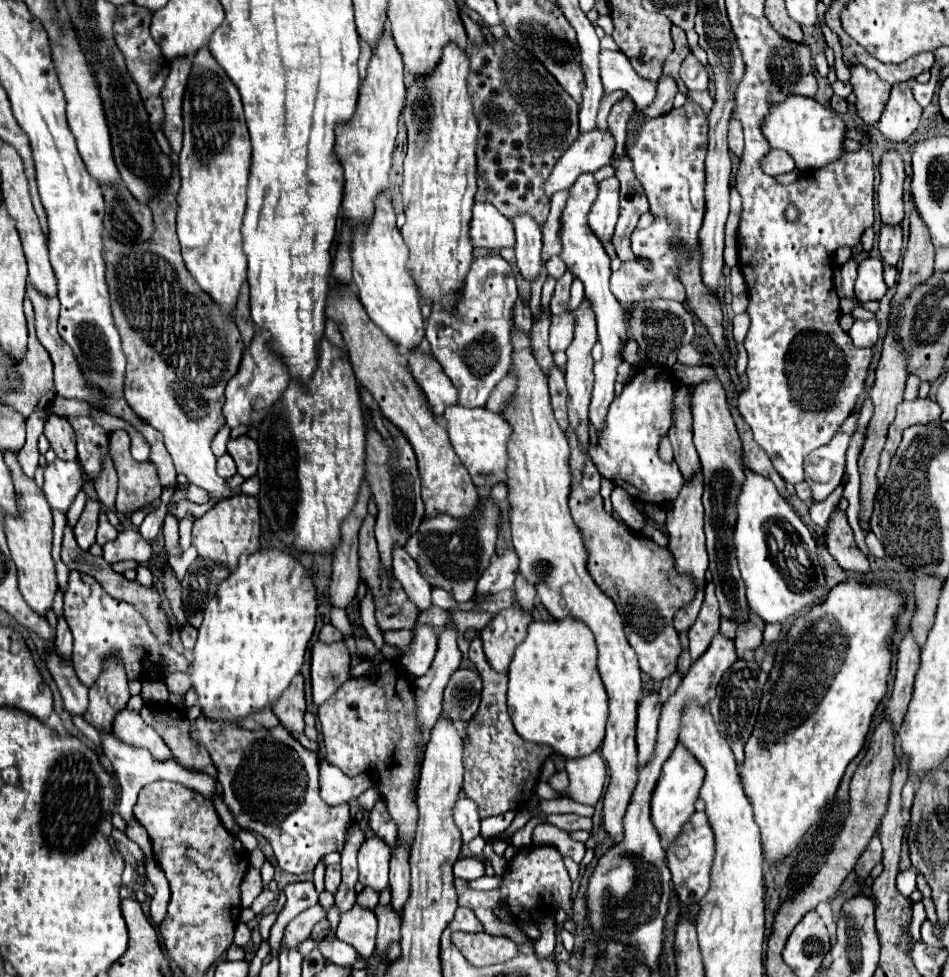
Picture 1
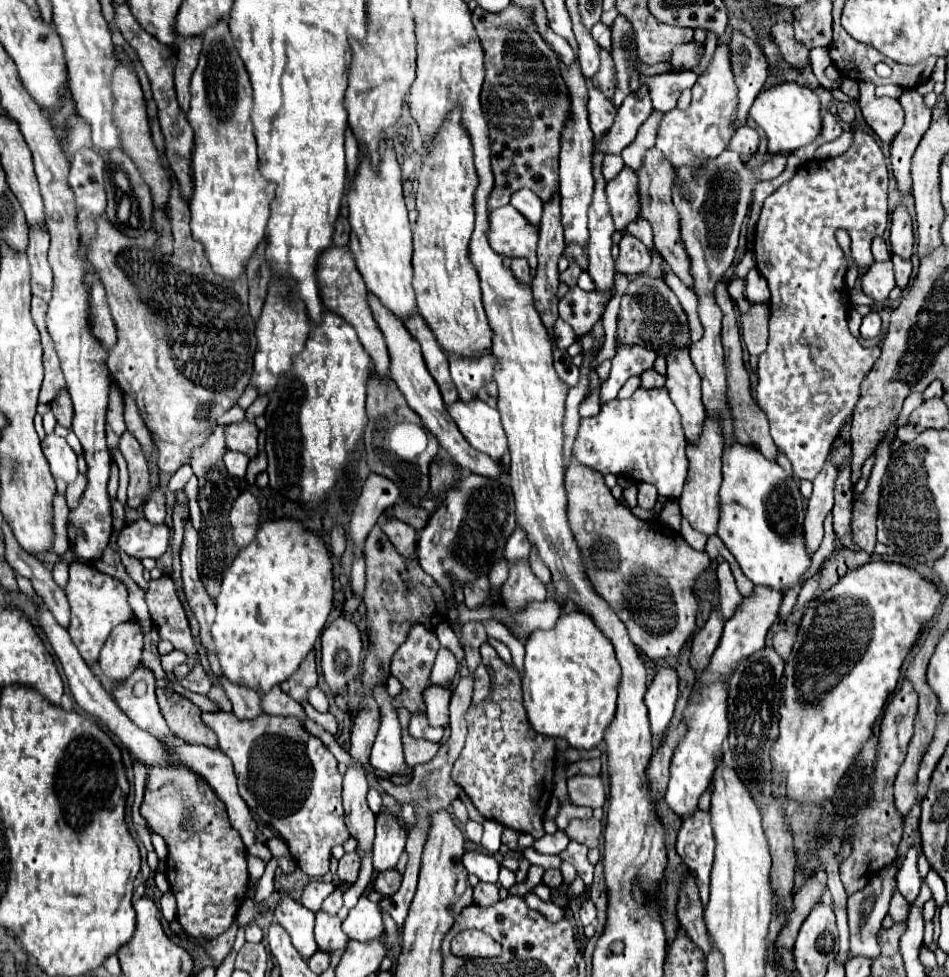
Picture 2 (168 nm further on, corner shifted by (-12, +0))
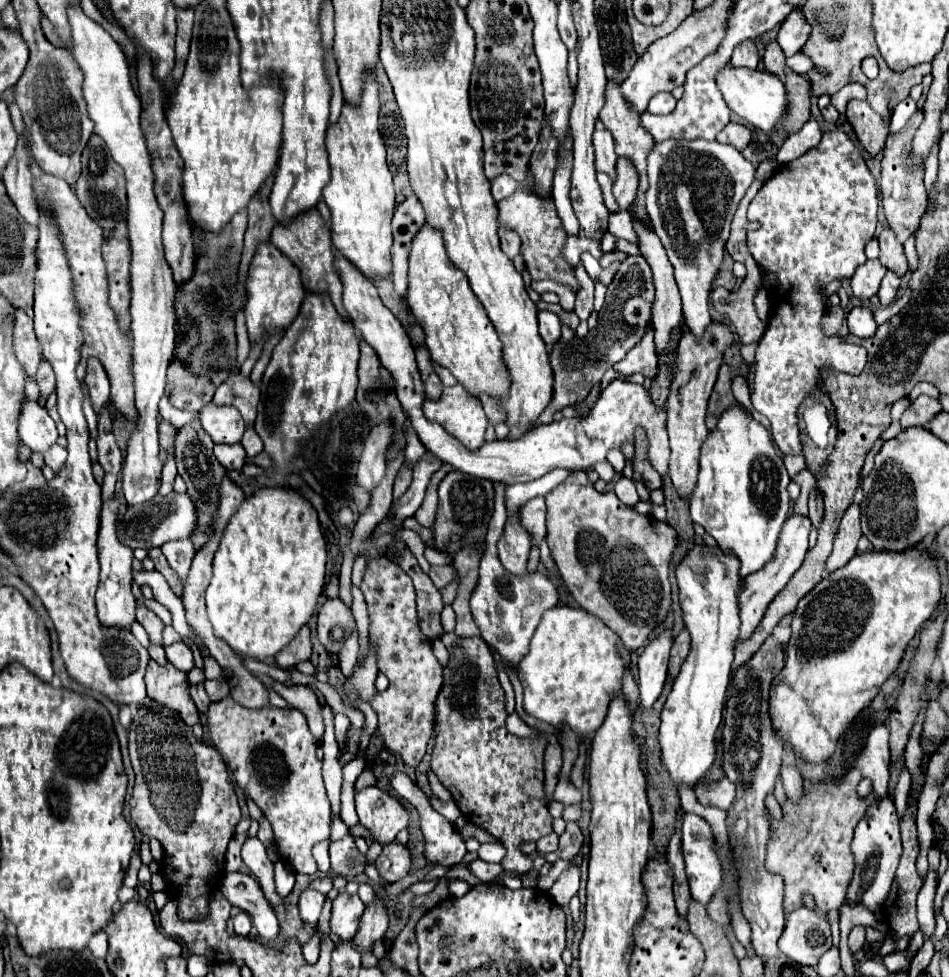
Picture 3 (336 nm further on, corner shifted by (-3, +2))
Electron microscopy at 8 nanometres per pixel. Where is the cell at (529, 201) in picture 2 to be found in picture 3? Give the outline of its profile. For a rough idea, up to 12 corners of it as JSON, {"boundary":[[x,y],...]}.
{"boundary":[[495,176],[491,194],[507,198],[515,192],[517,182],[511,176]]}

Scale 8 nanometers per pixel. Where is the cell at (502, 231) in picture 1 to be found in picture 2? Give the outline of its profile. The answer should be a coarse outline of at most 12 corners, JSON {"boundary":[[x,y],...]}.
{"boundary":[[510,204],[490,210],[496,254],[536,268],[538,228]]}

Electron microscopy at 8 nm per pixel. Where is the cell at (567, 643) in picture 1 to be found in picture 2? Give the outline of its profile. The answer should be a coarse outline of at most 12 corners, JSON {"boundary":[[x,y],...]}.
{"boundary":[[582,612],[526,640],[530,726],[592,750],[620,664]]}

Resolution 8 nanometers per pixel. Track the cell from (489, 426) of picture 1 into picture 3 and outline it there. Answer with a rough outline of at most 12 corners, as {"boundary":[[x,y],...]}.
{"boundary":[[463,386],[425,400],[427,420],[469,450],[485,442],[487,418]]}

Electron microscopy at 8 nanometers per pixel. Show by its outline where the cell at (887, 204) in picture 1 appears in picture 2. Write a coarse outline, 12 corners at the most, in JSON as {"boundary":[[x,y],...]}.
{"boundary":[[904,204],[892,212],[890,244],[902,258],[912,256],[912,218]]}

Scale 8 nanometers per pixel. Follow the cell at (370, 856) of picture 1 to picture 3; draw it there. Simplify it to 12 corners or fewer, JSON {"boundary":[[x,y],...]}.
{"boundary":[[373,786],[355,792],[359,822],[379,844],[409,824],[401,800]]}

